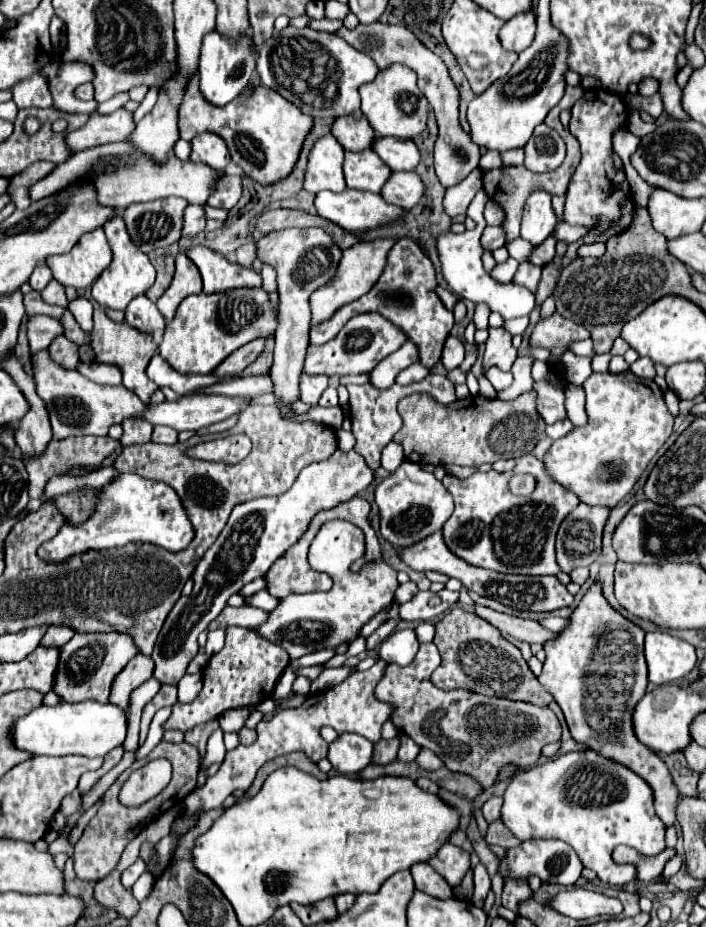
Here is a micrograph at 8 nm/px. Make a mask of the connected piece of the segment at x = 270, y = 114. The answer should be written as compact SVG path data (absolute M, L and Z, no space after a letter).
M197 75L187 87L179 111L181 139L191 141L201 131L217 133L227 143L233 163L239 165L247 177L261 185L273 185L291 175L297 165L305 137L311 129L313 119L309 115L301 113L301 109L293 107L293 103L281 99L281 95L275 95L267 87L257 87L251 97L239 95L237 99L233 99L233 103L227 103L225 107L213 107L201 97Z

